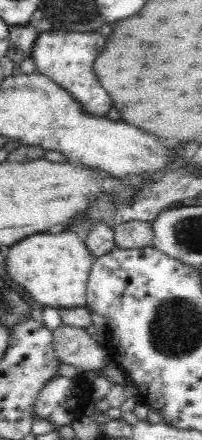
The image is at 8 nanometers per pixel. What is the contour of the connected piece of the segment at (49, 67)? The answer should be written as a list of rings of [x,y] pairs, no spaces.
[[[53,29],[38,33],[33,43],[30,58],[35,62],[35,73],[39,73],[51,82],[69,92],[81,110],[93,117],[103,117],[111,109],[111,99],[97,83],[93,75],[93,59],[99,55],[105,39],[97,33],[67,33]]]

